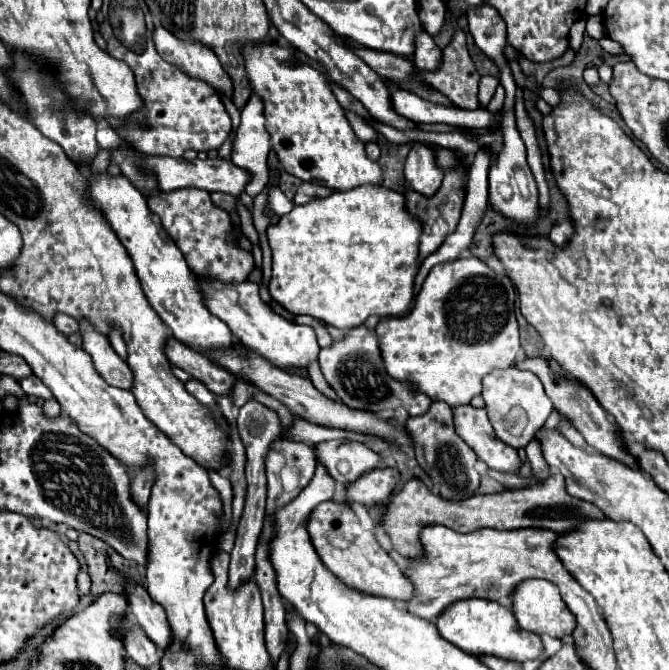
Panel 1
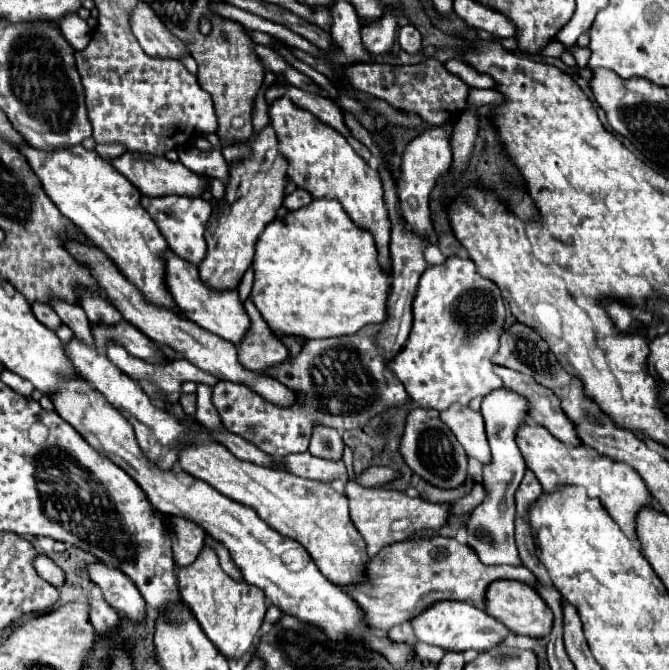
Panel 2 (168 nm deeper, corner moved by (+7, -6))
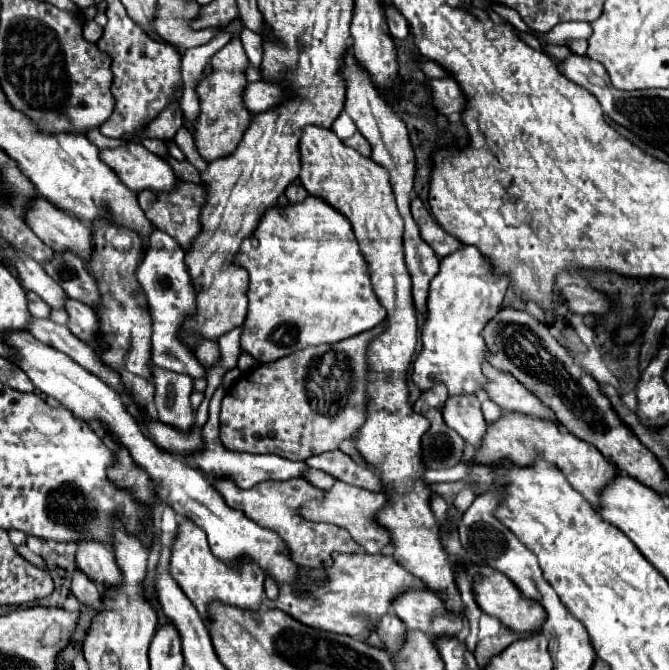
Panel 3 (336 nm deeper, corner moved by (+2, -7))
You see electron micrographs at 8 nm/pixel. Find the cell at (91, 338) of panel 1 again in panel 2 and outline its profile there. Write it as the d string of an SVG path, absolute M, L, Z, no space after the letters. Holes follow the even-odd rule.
M51 299L49 303L55 313L61 317L61 321L65 325L69 325L69 329L75 333L75 337L81 337L83 343L93 345L93 335L89 335L89 319L85 315L85 311L81 311L79 305L61 301L61 299Z

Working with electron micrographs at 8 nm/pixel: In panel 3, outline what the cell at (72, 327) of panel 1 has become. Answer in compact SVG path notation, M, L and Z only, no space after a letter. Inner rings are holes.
M28 292L28 310L34 318L50 318L52 312L52 308L40 296L34 296L34 292Z

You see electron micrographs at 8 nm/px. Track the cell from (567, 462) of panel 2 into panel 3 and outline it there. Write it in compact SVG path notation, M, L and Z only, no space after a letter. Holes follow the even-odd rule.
M512 412L506 416L500 416L494 424L490 424L484 444L480 446L480 450L474 452L474 456L450 470L428 470L424 474L426 482L456 482L456 480L464 480L470 472L472 472L472 464L490 464L496 462L500 458L510 458L514 464L518 466L526 466L532 464L538 458L544 458L546 462L558 466L568 482L572 484L574 490L578 490L592 506L594 510L600 512L600 496L602 490L612 484L618 476L618 468L614 468L614 464L610 464L610 460L606 460L592 444L586 444L582 440L578 440L576 436L572 436L566 430L560 430L554 422L544 420L544 418L536 418L536 416L528 416L528 414L520 414L520 412Z

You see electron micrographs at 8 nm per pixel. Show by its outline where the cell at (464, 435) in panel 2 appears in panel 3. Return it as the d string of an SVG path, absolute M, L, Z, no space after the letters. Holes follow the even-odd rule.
M450 396L442 414L444 422L454 428L470 446L482 446L488 424L484 420L478 396Z

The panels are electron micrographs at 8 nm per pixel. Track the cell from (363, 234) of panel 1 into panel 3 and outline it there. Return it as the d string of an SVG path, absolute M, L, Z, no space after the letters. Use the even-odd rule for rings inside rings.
M308 196L298 204L270 208L254 230L254 238L258 240L258 246L252 248L250 242L244 242L236 262L250 274L248 316L240 346L258 362L272 362L308 346L334 344L372 330L386 318L386 308L382 308L372 290L370 268L360 252L350 220L322 198Z

